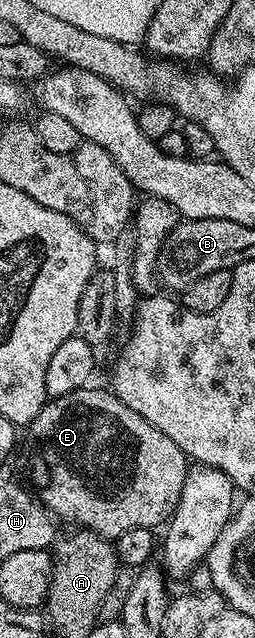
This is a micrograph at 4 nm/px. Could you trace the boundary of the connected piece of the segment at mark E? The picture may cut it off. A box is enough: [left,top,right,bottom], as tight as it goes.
[27,386,190,538]

